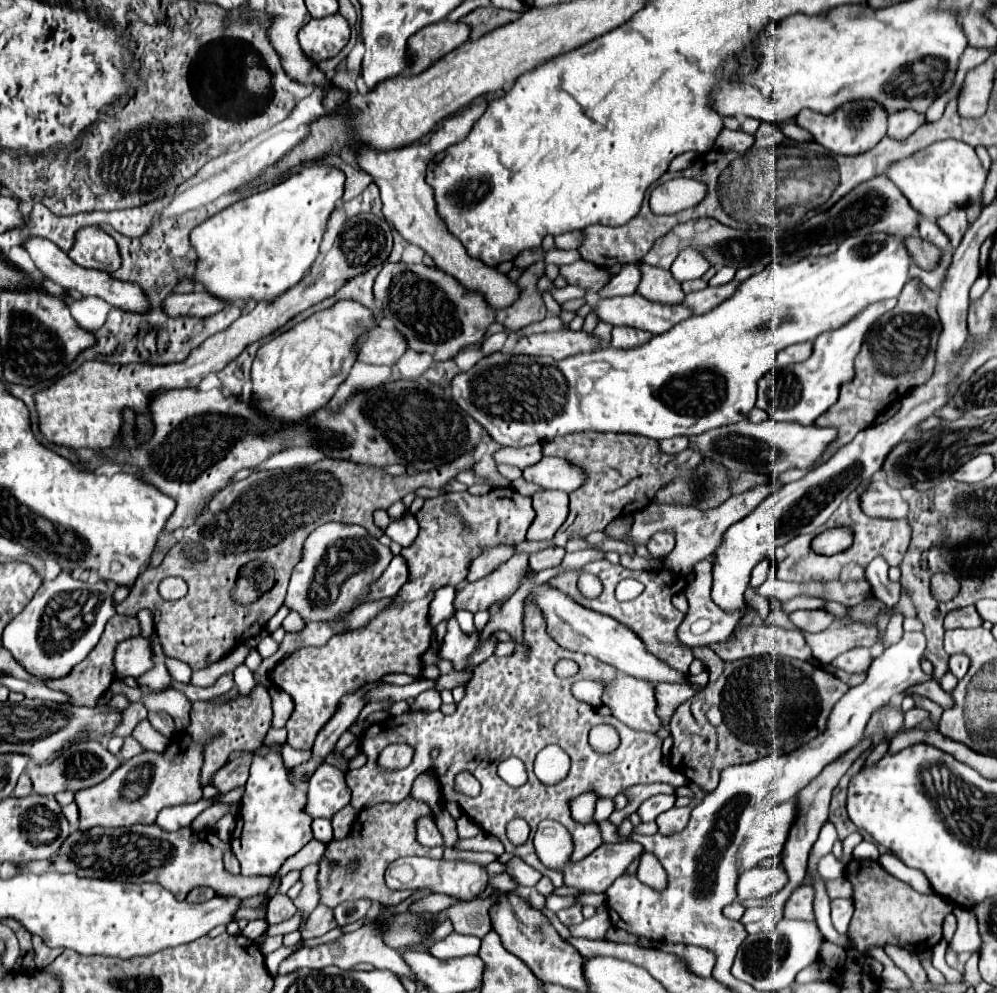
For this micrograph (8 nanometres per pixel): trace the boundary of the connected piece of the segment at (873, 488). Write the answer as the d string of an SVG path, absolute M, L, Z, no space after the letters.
M875 479L869 481L865 495L861 495L861 511L865 511L869 517L899 519L907 515L907 503L903 501L897 487L889 485L883 479Z

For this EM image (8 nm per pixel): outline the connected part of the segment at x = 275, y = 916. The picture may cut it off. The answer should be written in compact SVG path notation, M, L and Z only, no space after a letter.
M275 895L269 901L269 907L267 907L267 923L275 925L275 923L281 923L281 921L287 921L295 913L297 913L297 909L287 895Z

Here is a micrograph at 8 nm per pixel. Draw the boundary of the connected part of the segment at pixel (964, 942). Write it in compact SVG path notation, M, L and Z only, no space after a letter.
M953 905L953 915L957 917L957 931L955 931L953 939L949 941L947 949L951 949L953 953L963 953L963 951L975 953L975 951L979 951L981 939L979 939L977 919L975 919L973 911Z

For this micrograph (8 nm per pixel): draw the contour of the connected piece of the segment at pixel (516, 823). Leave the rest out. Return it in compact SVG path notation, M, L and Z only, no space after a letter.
M514 819L507 824L506 834L514 845L523 844L529 837L530 827L523 819Z

